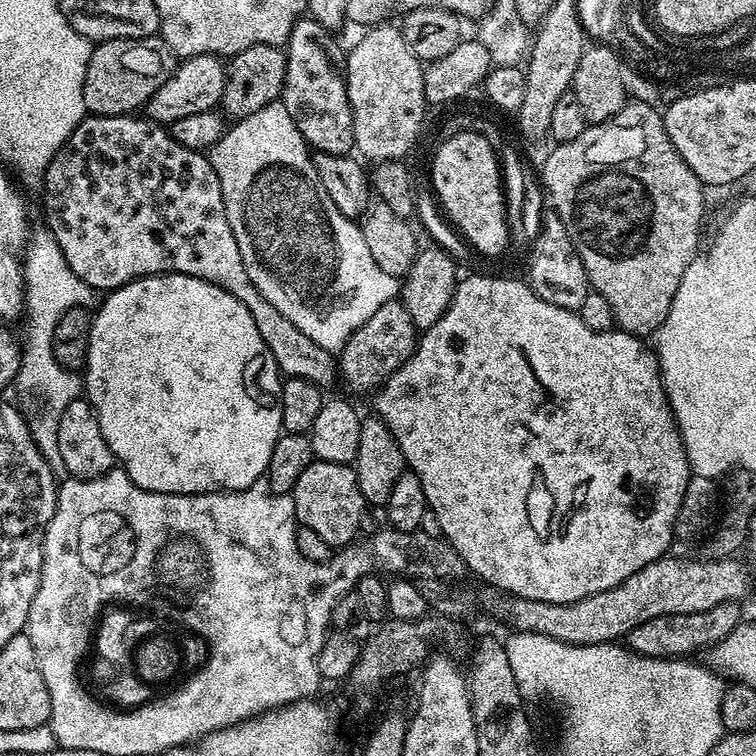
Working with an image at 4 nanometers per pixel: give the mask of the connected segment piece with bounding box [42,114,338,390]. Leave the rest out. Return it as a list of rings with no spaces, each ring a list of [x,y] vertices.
[[[140,114],[127,116],[85,115],[82,123],[70,134],[70,138],[66,138],[66,142],[58,150],[58,154],[54,154],[42,181],[43,188],[45,220],[43,223],[58,242],[66,262],[70,262],[70,270],[74,270],[74,274],[78,274],[78,278],[82,278],[82,282],[86,282],[93,290],[121,288],[123,284],[128,284],[131,280],[139,280],[141,276],[162,276],[166,272],[177,272],[194,278],[202,278],[206,282],[234,294],[234,298],[238,298],[238,302],[242,302],[242,306],[246,306],[246,310],[250,310],[250,318],[254,318],[254,326],[258,326],[258,334],[262,334],[262,342],[266,342],[274,362],[280,367],[281,373],[285,377],[306,379],[321,390],[328,390],[328,388],[338,384],[337,357],[322,346],[318,346],[318,342],[314,342],[314,338],[306,338],[306,334],[302,334],[302,330],[298,330],[298,326],[294,326],[290,322],[290,318],[286,318],[278,309],[270,306],[270,302],[266,302],[266,298],[262,298],[258,286],[254,286],[254,282],[250,282],[250,274],[246,274],[246,262],[242,262],[242,253],[238,251],[238,242],[234,242],[234,230],[230,230],[230,222],[226,218],[226,210],[222,202],[222,186],[218,174],[214,174],[211,159],[204,152],[196,152],[193,148],[179,144],[165,125],[158,124],[155,120],[147,119]]]

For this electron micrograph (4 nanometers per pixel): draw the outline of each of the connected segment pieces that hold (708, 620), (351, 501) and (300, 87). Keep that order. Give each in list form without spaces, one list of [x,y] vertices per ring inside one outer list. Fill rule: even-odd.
[[[735,600],[722,602],[718,606],[710,606],[710,610],[698,614],[670,614],[662,618],[650,618],[650,622],[642,622],[642,626],[634,626],[626,637],[627,647],[640,656],[657,658],[688,658],[691,652],[703,653],[712,645],[722,642],[742,623],[741,605]]]
[[[313,459],[312,464],[302,470],[290,495],[297,521],[303,527],[314,530],[314,534],[319,534],[322,542],[326,542],[333,550],[353,543],[361,535],[360,523],[364,520],[366,505],[362,490],[358,490],[358,478],[352,464]]]
[[[303,16],[294,24],[294,29],[288,35],[285,56],[287,58],[286,78],[283,80],[283,90],[280,102],[286,106],[296,129],[302,134],[311,149],[316,152],[347,155],[354,147],[353,112],[349,104],[347,85],[347,61],[345,51],[336,47],[328,36],[329,29],[309,16]]]

